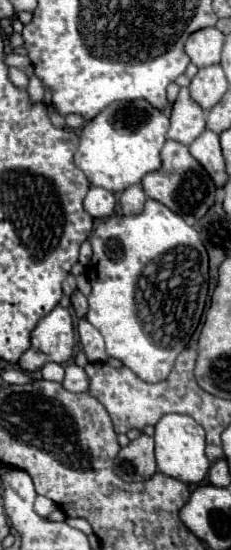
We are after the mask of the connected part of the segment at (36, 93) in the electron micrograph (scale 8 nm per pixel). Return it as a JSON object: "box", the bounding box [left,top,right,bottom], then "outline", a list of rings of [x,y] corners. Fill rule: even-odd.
{"box":[27,75,45,103],"outline":[[[35,75],[29,79],[27,93],[29,93],[29,101],[31,101],[31,103],[39,103],[39,101],[43,99],[43,93],[45,93],[45,89],[43,89],[43,85],[39,83],[39,79],[37,79]]]}

